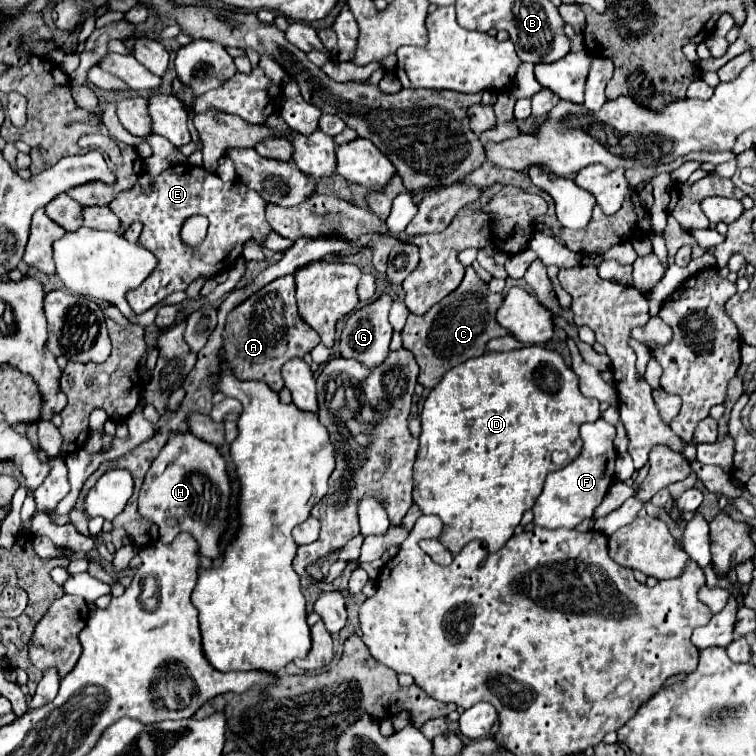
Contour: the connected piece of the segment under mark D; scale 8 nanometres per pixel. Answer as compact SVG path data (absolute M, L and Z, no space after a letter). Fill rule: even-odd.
M525 346L525 348L517 348L511 352L485 352L483 356L471 358L465 364L459 364L455 368L451 368L443 380L429 392L425 404L423 404L423 412L421 412L421 436L419 436L419 452L417 452L417 460L413 466L413 502L421 508L423 514L437 514L445 524L445 532L441 536L441 544L449 550L449 552L459 552L459 548L463 548L463 544L479 538L487 544L487 548L491 552L495 552L497 548L501 548L505 544L505 540L513 534L515 526L521 522L521 516L525 510L529 510L533 506L533 502L537 500L537 496L541 494L545 476L553 470L559 470L566 466L577 454L581 448L581 440L579 440L579 424L583 422L593 422L595 418L601 416L599 410L599 400L595 398L585 398L579 390L579 376L573 372L573 368L569 368L563 360L563 356L555 350L547 350L543 346ZM551 372L553 374L553 384L547 386L545 384L545 374Z

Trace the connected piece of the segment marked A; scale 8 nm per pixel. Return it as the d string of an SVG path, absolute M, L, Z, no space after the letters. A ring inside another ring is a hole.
M293 274L281 276L259 292L241 302L227 318L227 328L223 334L223 358L231 362L233 372L239 380L263 380L271 390L279 392L283 388L281 366L293 358L307 354L315 344L319 344L319 336L297 312L295 300L295 280Z

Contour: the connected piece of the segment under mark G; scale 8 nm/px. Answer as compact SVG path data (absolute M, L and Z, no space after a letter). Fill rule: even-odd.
M381 294L377 300L365 304L361 310L353 310L351 314L347 314L347 320L345 320L345 326L343 326L341 338L339 338L339 348L341 348L343 358L365 360L365 364L369 368L373 368L375 364L381 364L387 358L391 332L393 332L389 320L387 320L391 302L393 302L393 298L389 294Z

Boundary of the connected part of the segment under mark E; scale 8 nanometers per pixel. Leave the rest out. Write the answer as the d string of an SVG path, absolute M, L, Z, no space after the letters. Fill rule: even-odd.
M191 164L171 166L159 176L143 172L131 190L119 192L109 202L109 208L125 228L133 222L143 224L139 242L159 260L157 268L145 278L145 282L127 292L127 302L137 314L143 314L165 296L185 290L201 276L213 278L227 270L241 256L243 244L249 238L263 242L263 238L271 232L271 226L265 220L265 200L255 190L249 190L237 180L223 182L215 172L207 172L203 166ZM193 214L203 214L209 218L209 232L201 246L187 248L179 238L179 230L185 218Z

